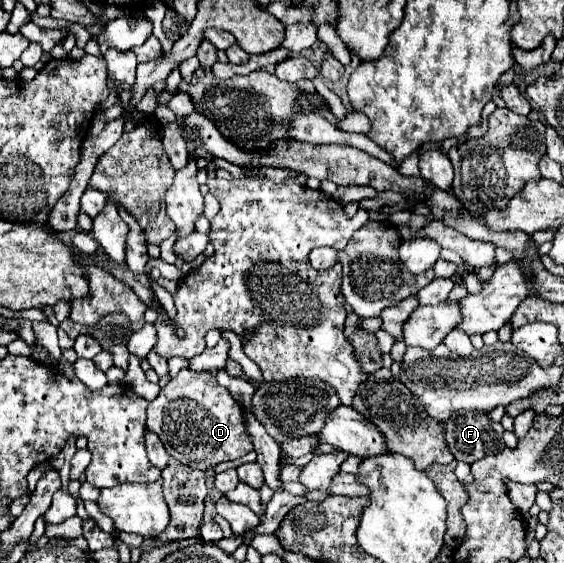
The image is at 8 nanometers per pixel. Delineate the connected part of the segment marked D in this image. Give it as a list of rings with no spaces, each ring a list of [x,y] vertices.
[[[184,368],[171,378],[147,406],[147,428],[159,436],[165,450],[175,460],[203,472],[219,462],[237,460],[253,450],[251,436],[245,430],[243,408],[209,372]]]

